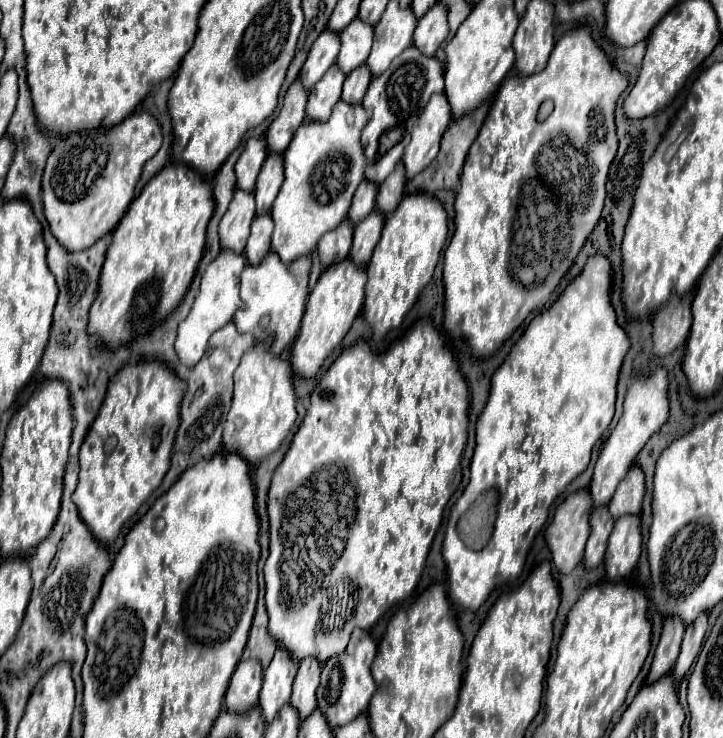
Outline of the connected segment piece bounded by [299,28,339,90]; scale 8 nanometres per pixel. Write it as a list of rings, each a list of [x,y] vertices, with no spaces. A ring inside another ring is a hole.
[[[323,30],[323,34],[313,42],[307,62],[301,68],[301,82],[307,90],[311,90],[327,72],[327,68],[337,60],[339,54],[339,36],[333,30]]]

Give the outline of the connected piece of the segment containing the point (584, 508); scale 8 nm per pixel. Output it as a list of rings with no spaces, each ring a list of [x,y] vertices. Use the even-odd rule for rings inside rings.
[[[577,490],[561,502],[561,506],[557,508],[557,512],[553,516],[553,522],[547,528],[547,544],[553,554],[555,568],[563,574],[569,574],[583,560],[583,550],[585,550],[587,538],[591,534],[591,526],[589,526],[591,510],[593,510],[593,498],[591,498],[589,490]]]

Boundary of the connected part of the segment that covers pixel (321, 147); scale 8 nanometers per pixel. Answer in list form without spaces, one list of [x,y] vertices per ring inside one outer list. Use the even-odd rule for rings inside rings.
[[[339,100],[333,108],[333,114],[327,122],[311,122],[305,120],[299,130],[295,132],[291,144],[283,152],[285,160],[285,182],[279,190],[279,196],[275,198],[271,208],[271,218],[275,222],[271,238],[271,249],[279,254],[281,262],[295,262],[295,258],[307,256],[315,250],[319,238],[333,230],[349,212],[353,194],[357,186],[363,182],[363,170],[365,170],[365,158],[363,148],[359,144],[363,126],[367,124],[367,110],[363,110],[361,104],[347,104]],[[337,154],[343,154],[349,158],[349,174],[343,180],[343,186],[339,192],[319,192],[315,196],[311,186],[311,174],[315,168],[327,158],[333,158]]]

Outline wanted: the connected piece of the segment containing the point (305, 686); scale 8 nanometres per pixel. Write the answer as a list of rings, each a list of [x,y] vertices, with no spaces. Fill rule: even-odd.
[[[305,658],[299,662],[291,704],[297,708],[301,720],[305,720],[307,714],[311,714],[317,708],[315,692],[319,688],[319,676],[321,676],[321,664],[315,658]]]

